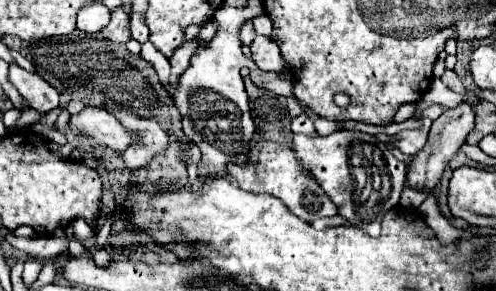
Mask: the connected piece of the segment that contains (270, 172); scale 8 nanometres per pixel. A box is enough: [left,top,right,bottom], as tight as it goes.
[227,140,337,222]

